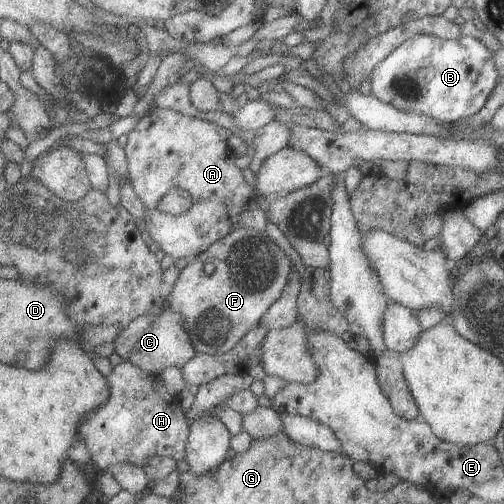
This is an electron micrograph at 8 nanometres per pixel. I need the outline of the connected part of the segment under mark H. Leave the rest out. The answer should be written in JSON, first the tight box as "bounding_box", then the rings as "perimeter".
{"bounding_box":[79,361,190,472],"perimeter":[[[122,361],[114,366],[106,381],[110,390],[108,400],[88,413],[79,424],[81,440],[84,440],[91,454],[92,463],[105,472],[110,466],[124,462],[144,467],[150,456],[168,457],[175,461],[185,458],[190,423],[186,422],[185,410],[180,406],[179,399],[168,392],[159,375],[144,372],[131,362]]]}

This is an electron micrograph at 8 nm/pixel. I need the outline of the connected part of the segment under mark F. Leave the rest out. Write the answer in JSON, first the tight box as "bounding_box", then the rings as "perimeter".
{"bounding_box":[168,227,290,355],"perimeter":[[[244,227],[214,242],[208,250],[189,260],[172,284],[168,302],[174,314],[183,316],[184,328],[190,335],[194,350],[198,354],[221,355],[234,348],[240,338],[258,325],[260,318],[282,296],[282,290],[290,278],[290,264],[290,257],[270,240],[268,233]]]}

